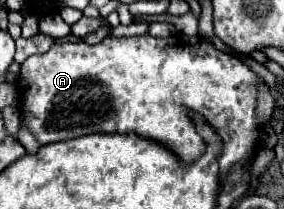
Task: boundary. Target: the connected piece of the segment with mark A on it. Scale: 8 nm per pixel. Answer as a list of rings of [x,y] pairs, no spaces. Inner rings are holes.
[[[176,33],[168,39],[136,35],[136,37],[106,37],[98,45],[76,41],[54,43],[48,53],[32,55],[20,69],[22,89],[22,123],[38,137],[42,145],[54,141],[76,139],[92,133],[136,133],[144,139],[156,141],[176,153],[182,165],[190,165],[206,151],[206,141],[196,133],[192,113],[206,119],[222,139],[220,153],[220,183],[226,181],[228,171],[256,153],[262,145],[262,127],[256,125],[258,75],[236,55],[216,49],[202,37],[186,37]]]

